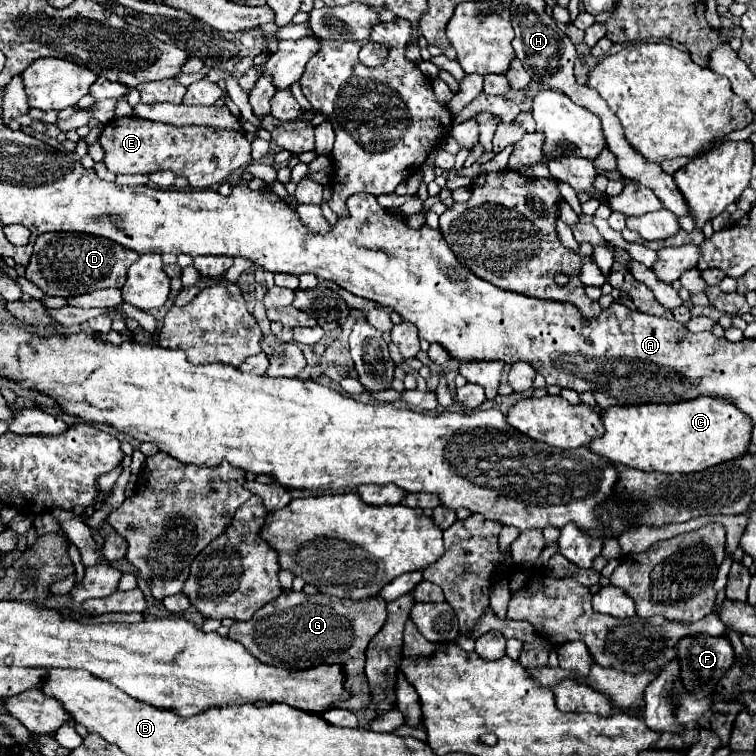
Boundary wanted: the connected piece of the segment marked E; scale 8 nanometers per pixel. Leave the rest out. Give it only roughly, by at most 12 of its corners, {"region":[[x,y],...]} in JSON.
{"region":[[112,119],[98,143],[114,175],[184,175],[192,189],[246,167],[236,129]]}

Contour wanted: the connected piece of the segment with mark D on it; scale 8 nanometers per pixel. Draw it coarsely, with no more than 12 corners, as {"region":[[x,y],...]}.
{"region":[[42,233],[26,279],[46,295],[122,287],[138,253]]}

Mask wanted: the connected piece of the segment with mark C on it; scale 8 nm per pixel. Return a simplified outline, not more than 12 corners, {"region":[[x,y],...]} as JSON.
{"region":[[720,397],[602,411],[596,455],[698,473],[748,453]]}

